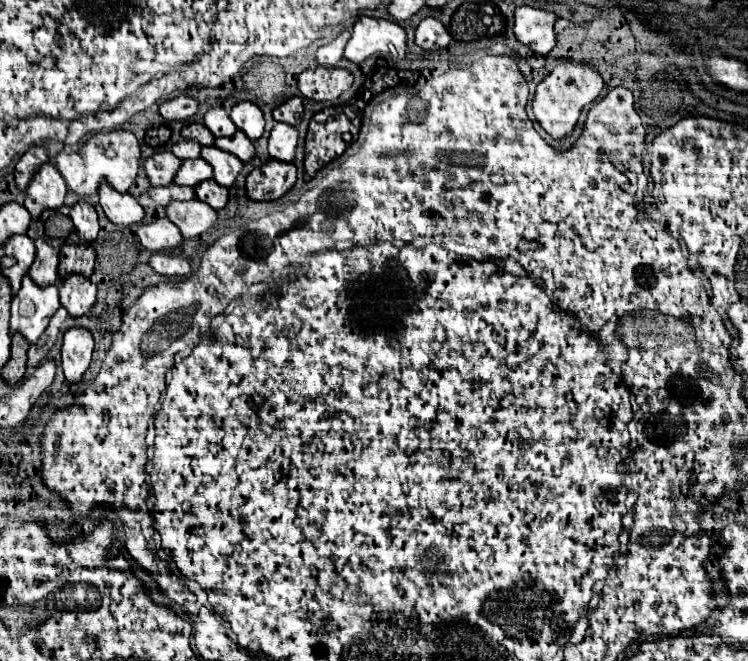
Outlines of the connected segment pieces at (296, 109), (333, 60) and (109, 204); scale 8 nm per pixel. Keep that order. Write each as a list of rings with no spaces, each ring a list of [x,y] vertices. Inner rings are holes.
[[[289,98],[281,106],[273,110],[273,120],[275,122],[287,122],[291,126],[297,126],[303,118],[303,102],[301,98]]]
[[[345,30],[345,32],[341,32],[333,42],[321,46],[321,48],[317,50],[317,54],[315,54],[317,64],[319,64],[319,66],[335,66],[335,64],[341,60],[343,50],[345,50],[345,44],[349,42],[349,38],[351,38],[351,32]]]
[[[99,184],[97,196],[107,218],[117,226],[137,224],[145,216],[141,204],[131,194],[115,192],[115,188],[109,188],[109,184]]]

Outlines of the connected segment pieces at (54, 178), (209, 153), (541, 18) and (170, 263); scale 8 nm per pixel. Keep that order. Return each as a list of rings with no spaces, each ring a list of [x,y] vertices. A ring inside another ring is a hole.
[[[49,162],[35,172],[31,184],[27,186],[23,206],[29,210],[31,218],[37,220],[43,210],[53,210],[63,204],[63,198],[67,194],[67,186],[59,170]]]
[[[205,146],[205,148],[201,148],[201,158],[203,158],[207,164],[211,164],[215,182],[221,184],[221,186],[225,186],[225,188],[231,188],[231,186],[233,186],[237,174],[239,174],[241,168],[243,168],[243,162],[241,162],[237,156],[233,156],[233,154],[229,154],[229,152],[223,152],[223,150],[215,148],[215,146],[209,146],[209,148]]]
[[[519,6],[515,10],[515,38],[537,54],[545,56],[555,46],[555,20],[557,16],[553,12]]]
[[[153,254],[149,258],[149,264],[155,272],[169,276],[169,278],[183,278],[191,274],[189,260],[177,254]]]

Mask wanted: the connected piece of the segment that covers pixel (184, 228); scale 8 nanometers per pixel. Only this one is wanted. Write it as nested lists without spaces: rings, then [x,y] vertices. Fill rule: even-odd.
[[[199,200],[171,202],[165,206],[165,214],[179,228],[183,238],[197,238],[217,222],[217,212]]]

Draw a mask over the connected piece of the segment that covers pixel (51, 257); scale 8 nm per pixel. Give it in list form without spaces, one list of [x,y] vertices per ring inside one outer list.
[[[35,240],[35,246],[37,246],[37,254],[35,254],[35,262],[29,268],[29,276],[35,280],[35,284],[45,288],[55,284],[59,278],[57,274],[59,250],[47,244],[45,240]]]

